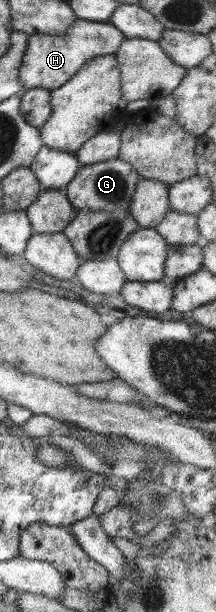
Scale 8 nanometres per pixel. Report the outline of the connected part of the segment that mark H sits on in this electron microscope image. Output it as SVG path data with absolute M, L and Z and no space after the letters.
M77 18L68 31L61 35L28 35L18 71L21 92L36 87L49 91L61 87L61 84L69 81L89 59L114 54L124 39L124 35L108 22L93 23Z

